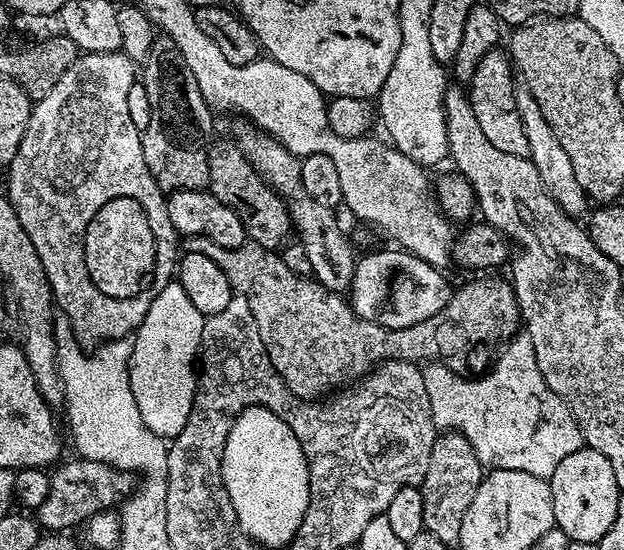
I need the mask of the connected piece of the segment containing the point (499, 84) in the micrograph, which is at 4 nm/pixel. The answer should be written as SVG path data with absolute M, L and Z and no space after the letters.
M496 48L476 64L476 72L468 83L468 93L472 112L480 123L484 136L492 143L492 148L500 148L500 152L508 152L512 156L530 157L528 135L524 132L524 124L520 112L516 108L516 67L507 51Z

